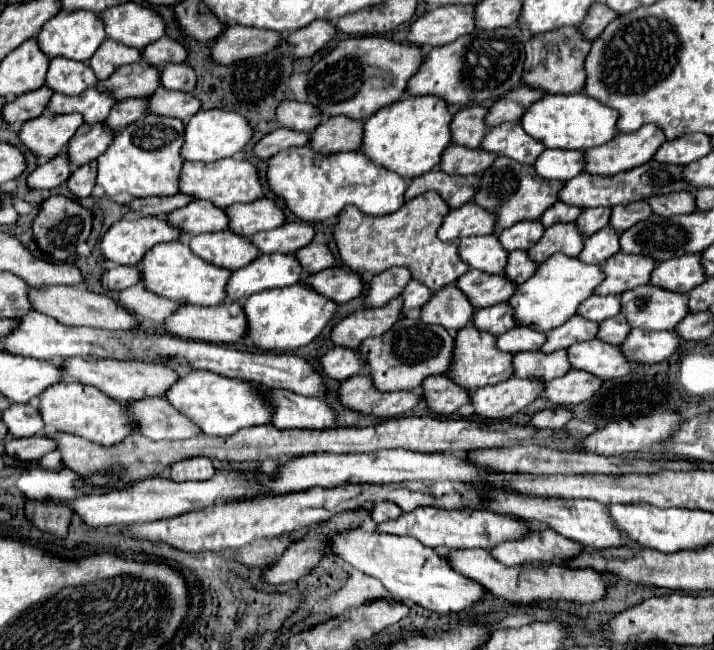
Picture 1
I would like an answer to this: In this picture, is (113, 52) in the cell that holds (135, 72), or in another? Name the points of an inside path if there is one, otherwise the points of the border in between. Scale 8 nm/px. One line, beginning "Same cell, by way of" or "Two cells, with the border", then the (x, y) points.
Two cells, with the border (99, 81), (105, 81), (124, 65), (143, 60)

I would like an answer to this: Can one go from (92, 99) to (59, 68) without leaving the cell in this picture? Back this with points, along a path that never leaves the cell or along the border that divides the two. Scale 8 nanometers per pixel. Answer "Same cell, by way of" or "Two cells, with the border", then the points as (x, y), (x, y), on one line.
Two cells, with the border (55, 92), (64, 95), (76, 96), (83, 94), (84, 91), (87, 91), (92, 87), (97, 88)

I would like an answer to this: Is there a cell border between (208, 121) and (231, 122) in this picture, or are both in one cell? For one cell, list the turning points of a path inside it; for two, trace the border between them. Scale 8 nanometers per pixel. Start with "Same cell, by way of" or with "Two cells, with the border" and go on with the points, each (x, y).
Same cell, by way of (219, 123)

